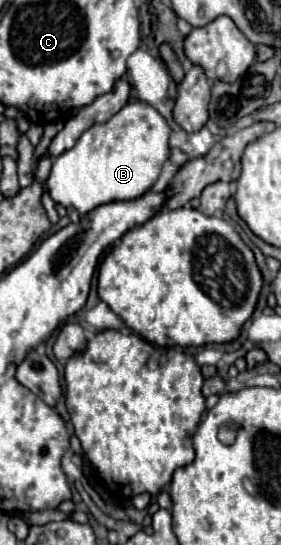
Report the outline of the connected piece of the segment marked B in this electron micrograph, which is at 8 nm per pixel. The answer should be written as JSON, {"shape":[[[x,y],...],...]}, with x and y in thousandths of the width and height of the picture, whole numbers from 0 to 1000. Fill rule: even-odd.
{"shape":[[[459,187],[395,220],[367,228],[331,228],[317,239],[302,239],[253,275],[231,275],[189,294],[167,349],[203,374],[260,382],[281,393],[302,393],[374,371],[495,363],[573,323],[580,297],[601,290],[601,246],[609,246],[601,228],[544,194],[502,194],[502,187]]]}

